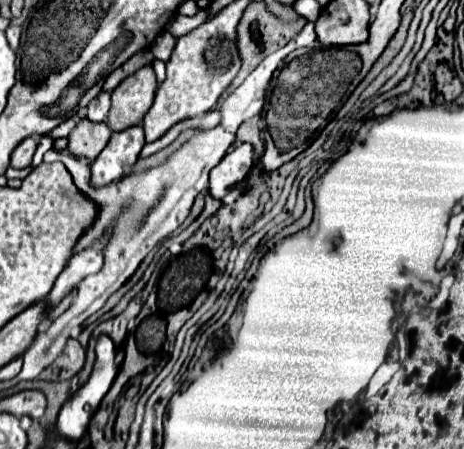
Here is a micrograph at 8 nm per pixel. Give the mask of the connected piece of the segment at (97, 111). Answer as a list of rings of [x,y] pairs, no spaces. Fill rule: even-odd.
[[[100,91],[100,95],[96,95],[96,99],[92,99],[92,103],[88,105],[88,119],[90,121],[104,121],[110,109],[110,91]]]

